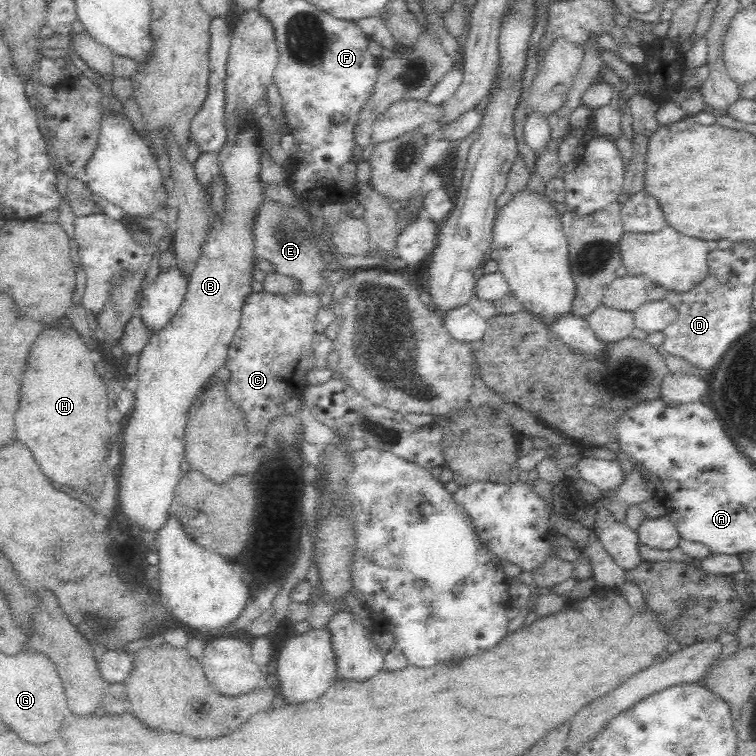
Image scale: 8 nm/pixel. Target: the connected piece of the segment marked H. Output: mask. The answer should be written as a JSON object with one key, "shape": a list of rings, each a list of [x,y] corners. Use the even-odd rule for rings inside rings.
{"shape":[[[46,326],[28,354],[28,368],[20,384],[20,404],[16,410],[16,438],[30,446],[34,458],[38,458],[38,464],[42,466],[42,472],[56,484],[88,490],[88,494],[98,494],[104,486],[100,464],[104,464],[102,456],[106,448],[106,438],[114,434],[115,430],[113,414],[106,397],[108,388],[96,372],[94,364],[92,351],[72,326]]]}

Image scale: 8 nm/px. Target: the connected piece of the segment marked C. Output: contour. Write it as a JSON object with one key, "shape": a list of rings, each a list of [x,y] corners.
{"shape":[[[266,290],[260,292],[252,291],[241,312],[241,321],[234,335],[233,341],[229,344],[225,368],[232,372],[227,380],[230,398],[246,410],[246,416],[252,418],[254,428],[266,432],[271,419],[279,417],[283,410],[280,408],[282,400],[289,396],[302,396],[302,386],[306,385],[303,375],[306,370],[316,367],[310,342],[315,332],[315,316],[320,308],[320,298],[324,292],[312,290],[311,292],[296,292],[288,294],[272,294]]]}

